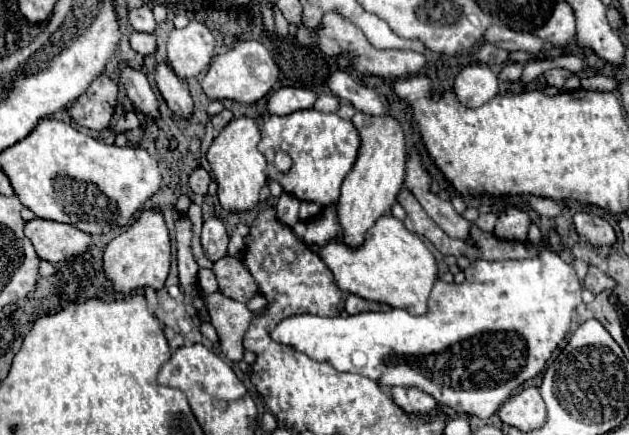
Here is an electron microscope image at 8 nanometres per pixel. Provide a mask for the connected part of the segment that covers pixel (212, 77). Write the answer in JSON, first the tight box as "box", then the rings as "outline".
{"box":[201,41,279,103],"outline":[[[237,41],[231,51],[217,55],[201,81],[201,87],[209,99],[233,99],[239,103],[257,103],[277,83],[279,69],[271,53],[257,41]]]}

